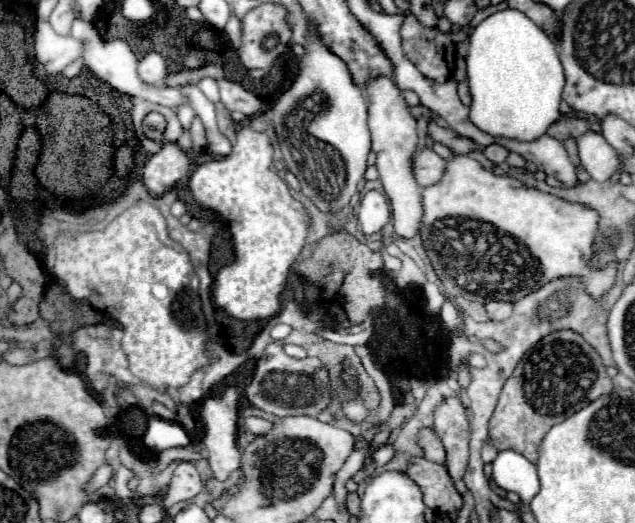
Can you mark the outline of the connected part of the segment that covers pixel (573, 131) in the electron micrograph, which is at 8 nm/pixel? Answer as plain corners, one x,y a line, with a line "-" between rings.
568,114
568,116
562,116
558,122
554,122
548,128
548,134
554,136
556,140
564,140
566,136
578,138
586,130
590,130
590,124
586,122
586,118
574,118
574,114

